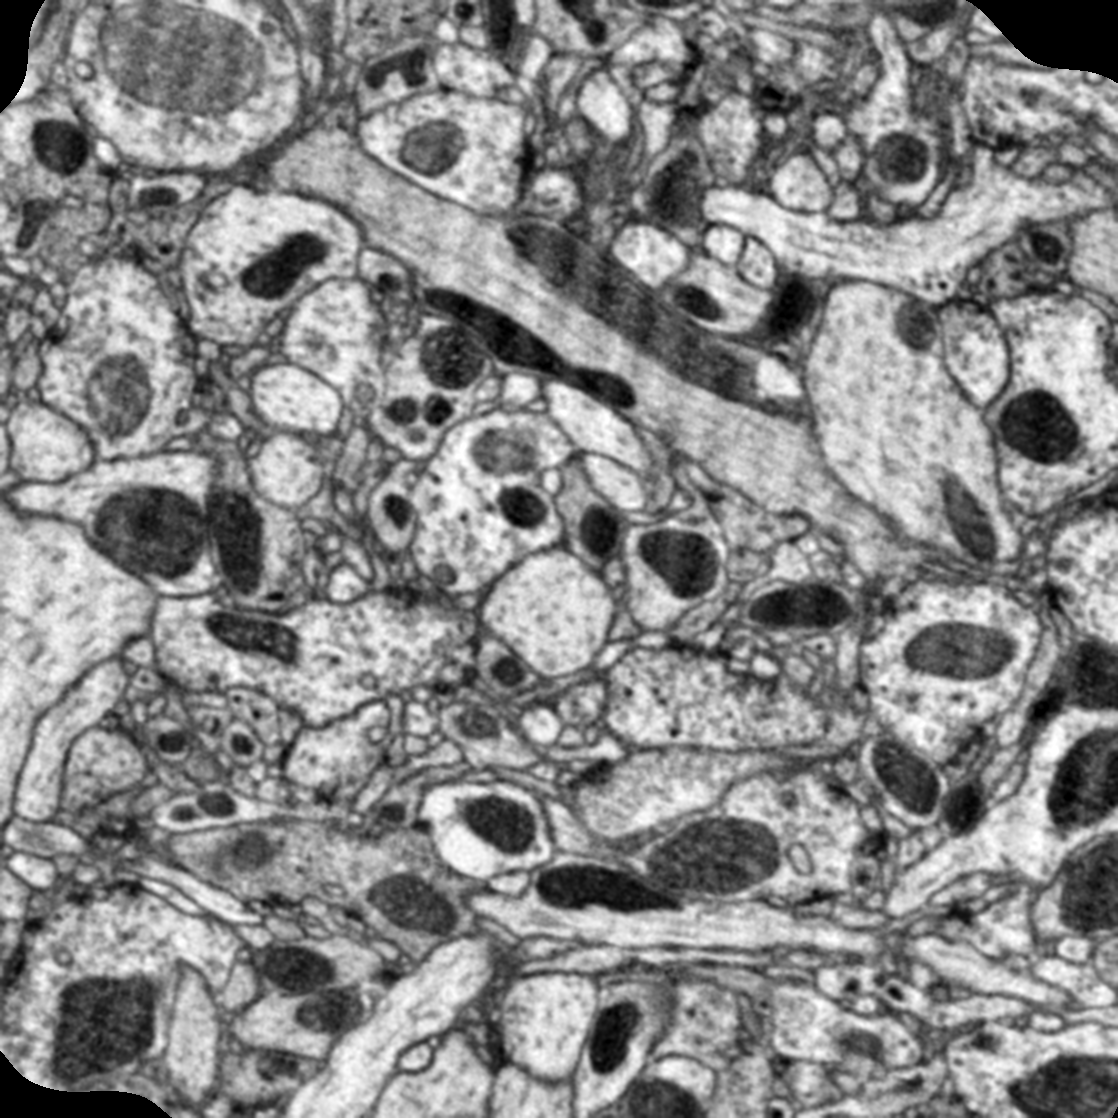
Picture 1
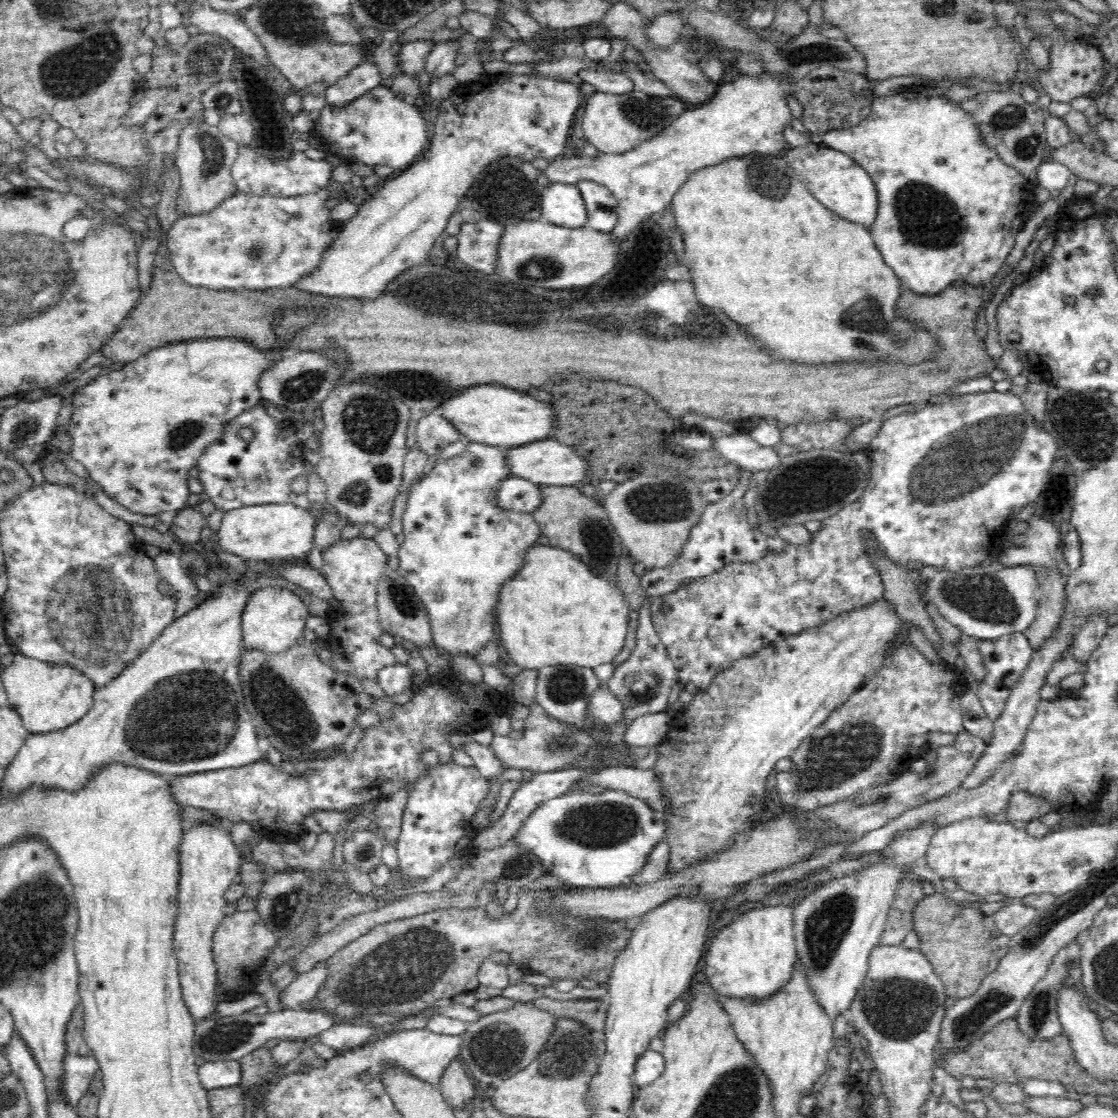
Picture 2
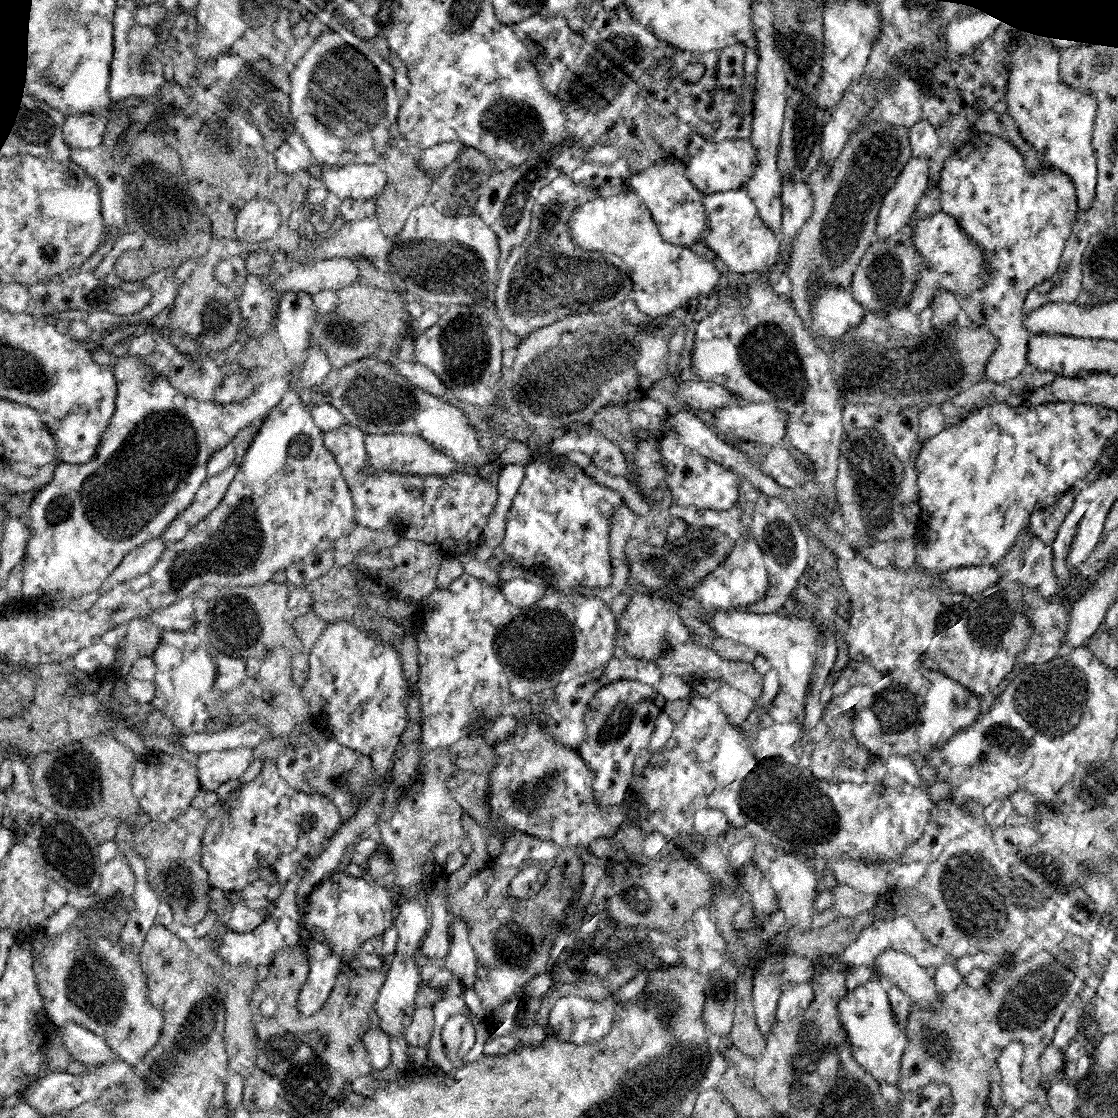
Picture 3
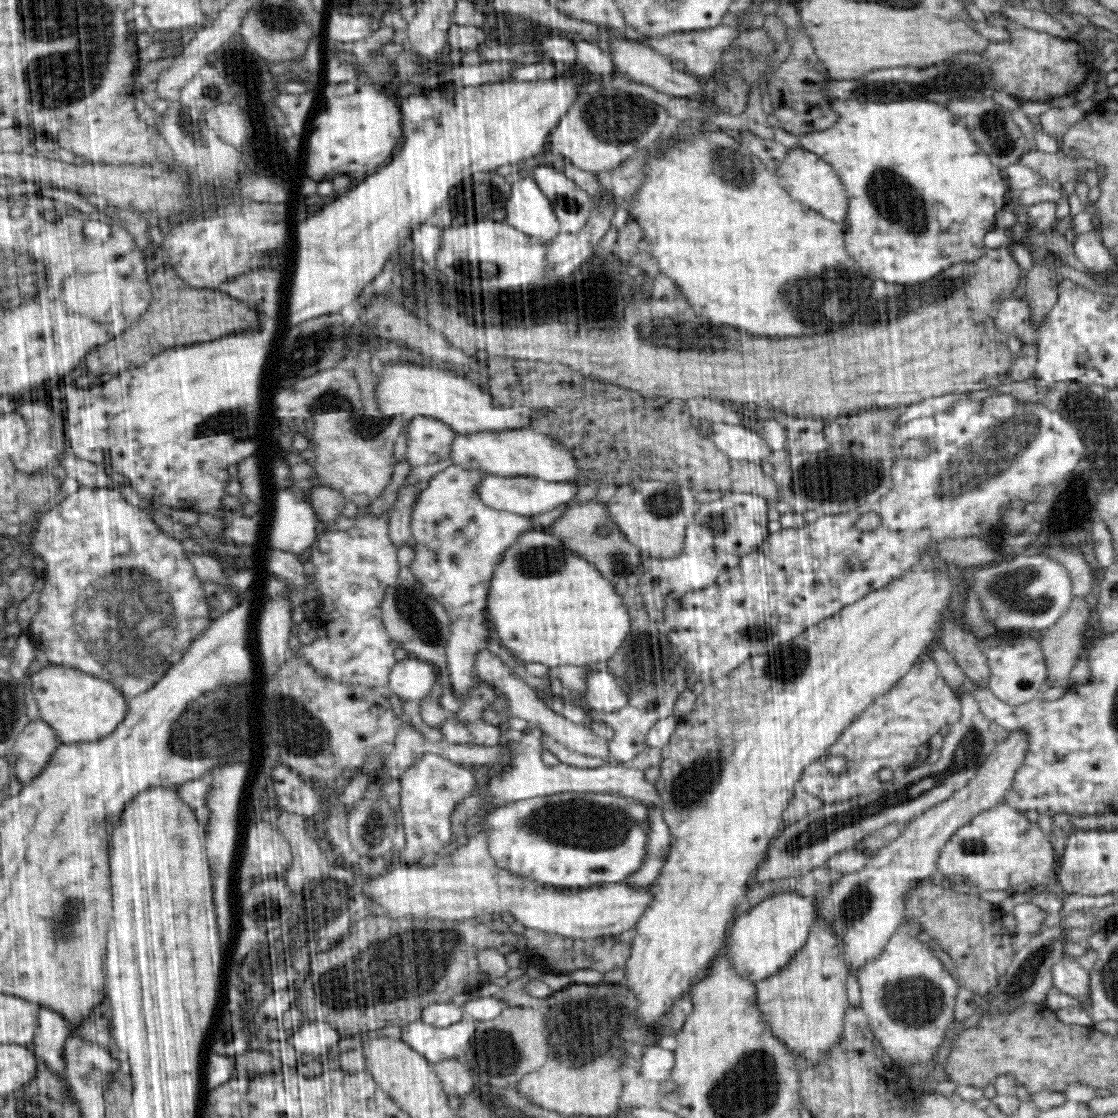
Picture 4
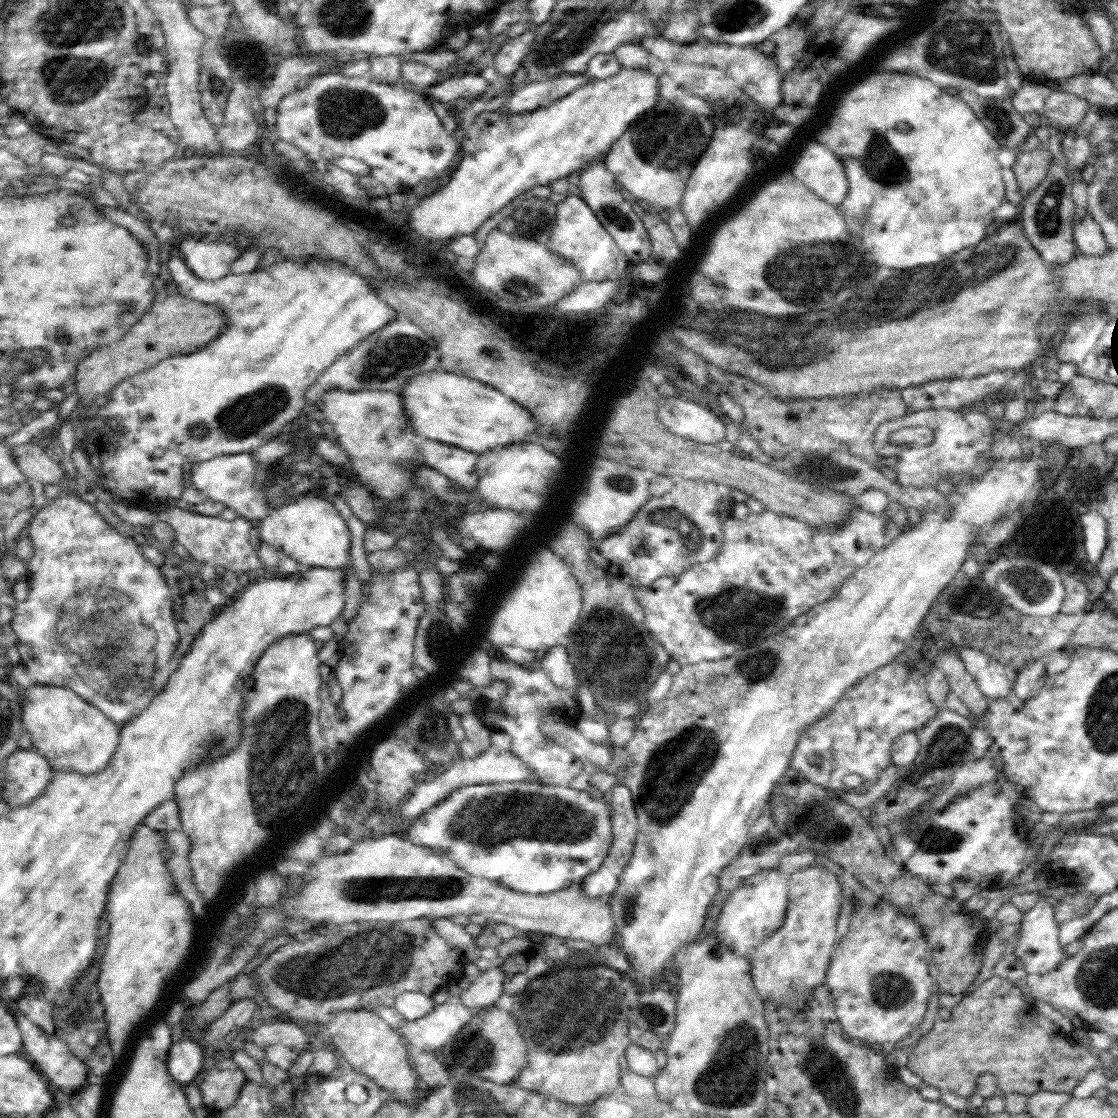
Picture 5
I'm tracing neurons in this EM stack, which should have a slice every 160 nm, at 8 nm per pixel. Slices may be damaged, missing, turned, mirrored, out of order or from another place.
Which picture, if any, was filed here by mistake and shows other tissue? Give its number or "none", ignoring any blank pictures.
3

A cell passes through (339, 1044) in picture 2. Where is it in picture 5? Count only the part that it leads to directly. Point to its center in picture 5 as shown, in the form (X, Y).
(284, 1032)

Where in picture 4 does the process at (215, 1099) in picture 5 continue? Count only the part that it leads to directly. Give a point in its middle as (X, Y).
(229, 1102)

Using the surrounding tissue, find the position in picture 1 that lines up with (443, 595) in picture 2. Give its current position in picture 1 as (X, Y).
(439, 539)

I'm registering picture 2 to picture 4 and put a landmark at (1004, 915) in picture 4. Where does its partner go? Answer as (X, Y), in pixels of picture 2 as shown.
(988, 916)

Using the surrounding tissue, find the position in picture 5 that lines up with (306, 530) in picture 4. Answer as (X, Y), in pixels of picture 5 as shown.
(334, 549)

